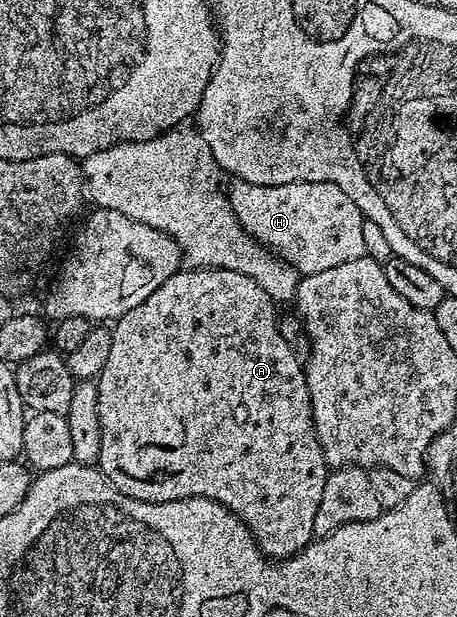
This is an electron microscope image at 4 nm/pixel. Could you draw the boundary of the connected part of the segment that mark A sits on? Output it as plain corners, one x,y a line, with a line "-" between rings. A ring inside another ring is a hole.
181,268
167,277
138,307
126,311
126,315
116,318
111,326
110,355
102,367
99,377
95,378
98,391
98,423
102,431
102,447
98,468
104,478
122,495
139,501
180,501
184,497
205,497
229,509
251,531
256,546
269,559
287,559
302,552
311,545
314,538
314,514
322,499
322,490
330,466
324,461
324,452
318,443
318,435
312,418
310,393
304,378
301,358
296,358
293,342
285,340
280,333
280,321
276,317
277,306
246,275
225,269

